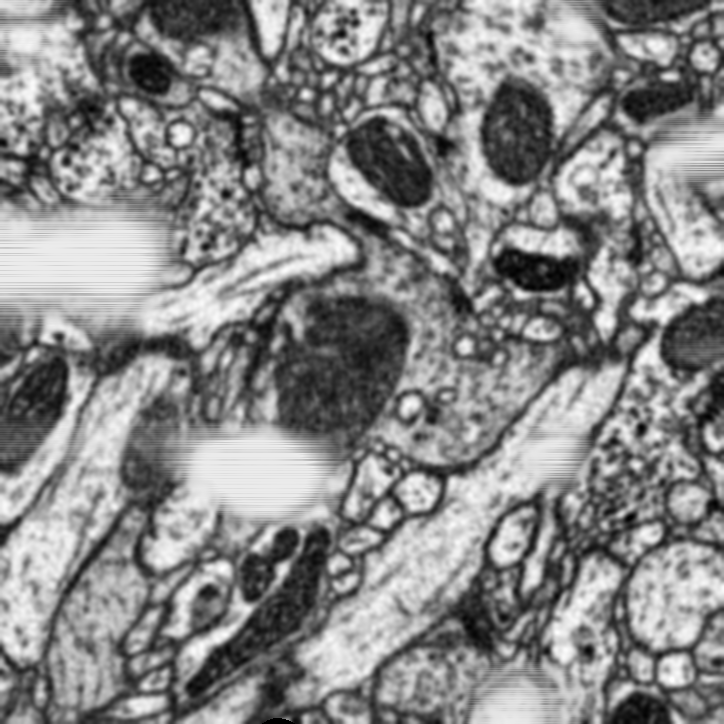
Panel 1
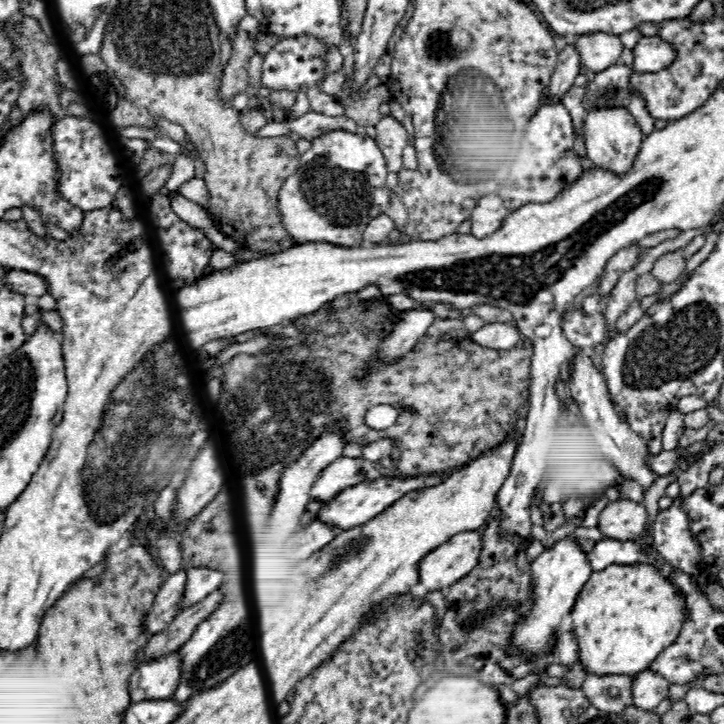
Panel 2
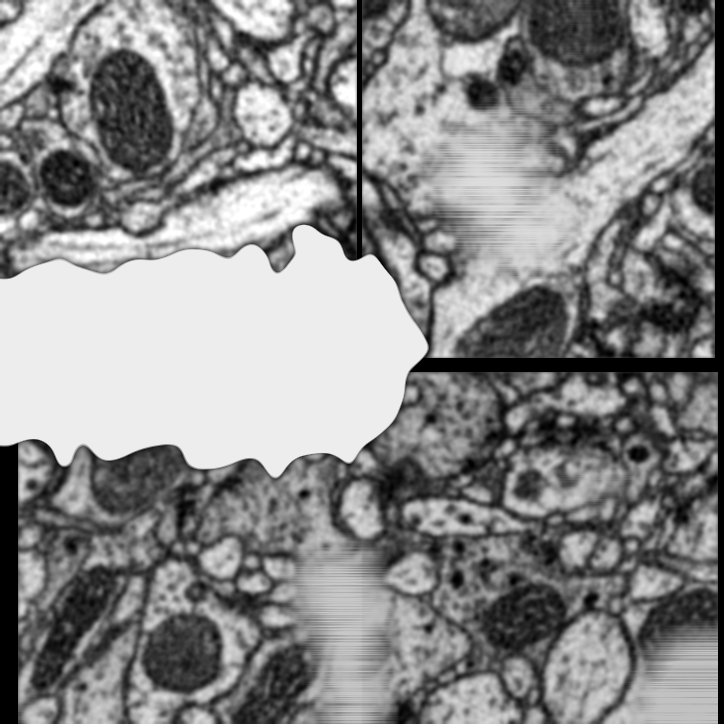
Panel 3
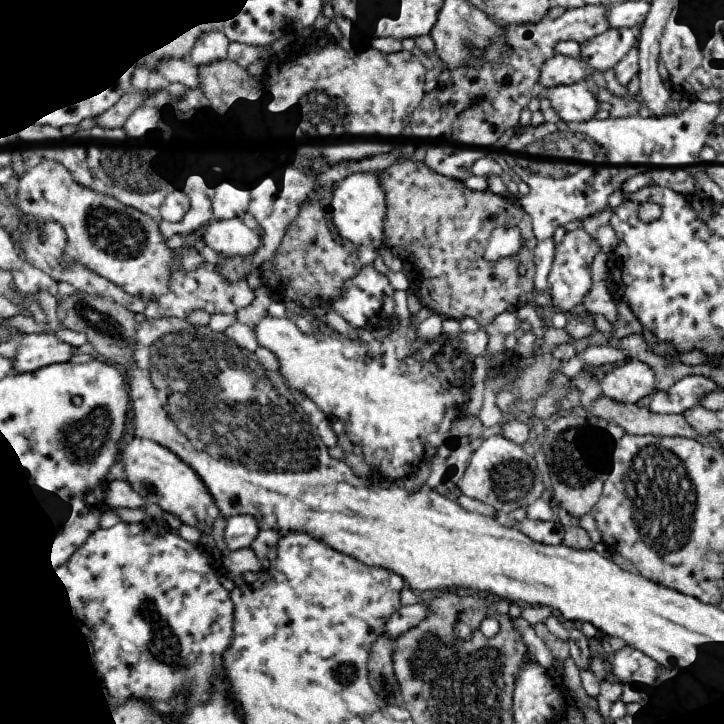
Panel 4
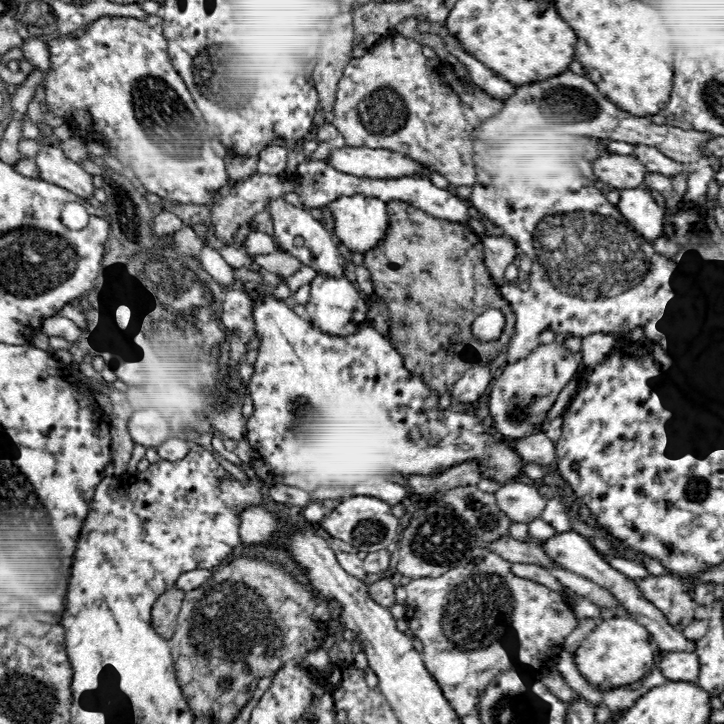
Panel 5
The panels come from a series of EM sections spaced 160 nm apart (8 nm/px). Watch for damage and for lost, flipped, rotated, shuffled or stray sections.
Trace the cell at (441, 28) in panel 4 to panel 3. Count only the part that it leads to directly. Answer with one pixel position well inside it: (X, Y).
(519, 674)

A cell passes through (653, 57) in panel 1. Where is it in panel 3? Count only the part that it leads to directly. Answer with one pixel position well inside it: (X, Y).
(285, 63)

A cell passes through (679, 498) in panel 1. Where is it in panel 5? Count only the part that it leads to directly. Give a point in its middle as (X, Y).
(623, 171)

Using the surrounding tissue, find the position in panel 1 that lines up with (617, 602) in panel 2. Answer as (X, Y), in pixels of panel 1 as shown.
(661, 586)

